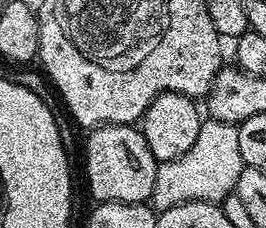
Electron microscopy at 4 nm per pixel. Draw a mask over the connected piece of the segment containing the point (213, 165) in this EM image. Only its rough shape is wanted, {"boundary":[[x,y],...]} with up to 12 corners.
{"boundary":[[202,121],[191,152],[160,163],[158,211],[220,204],[246,164],[231,123]]}

